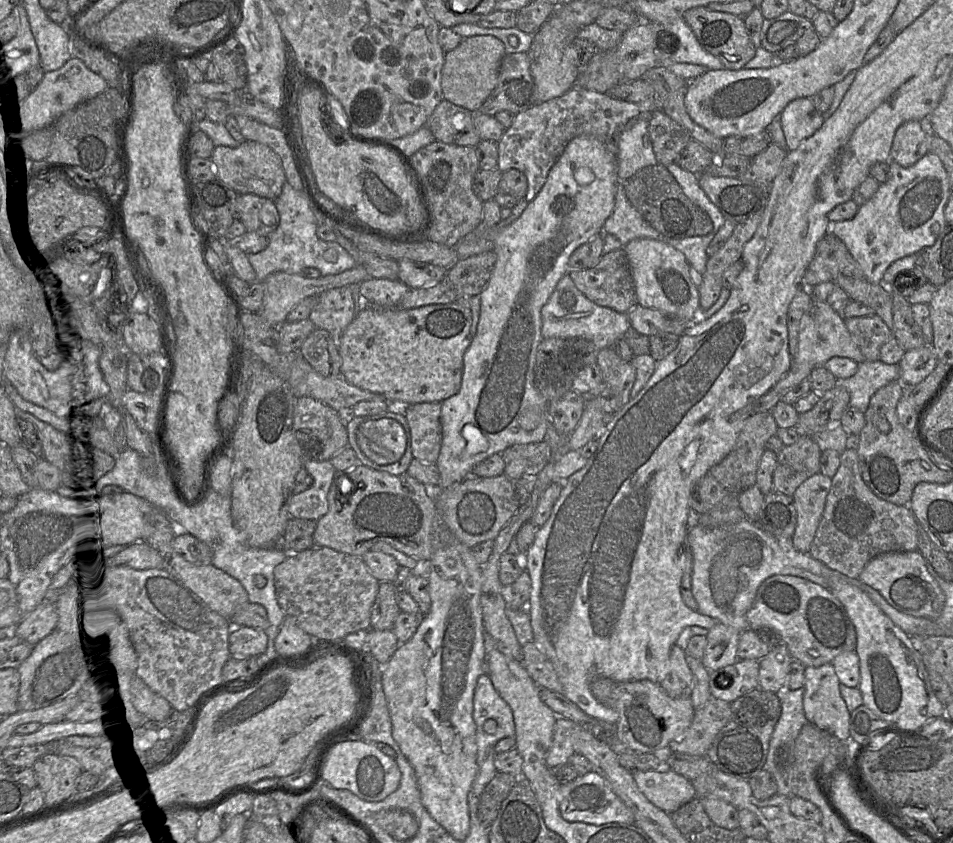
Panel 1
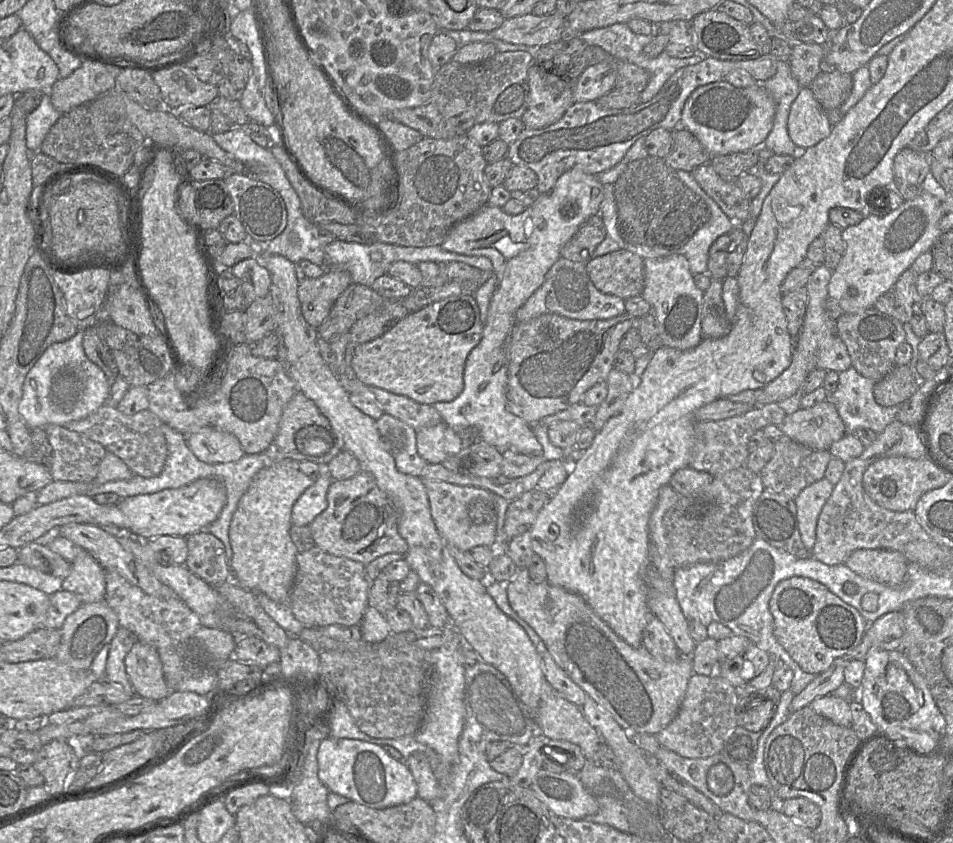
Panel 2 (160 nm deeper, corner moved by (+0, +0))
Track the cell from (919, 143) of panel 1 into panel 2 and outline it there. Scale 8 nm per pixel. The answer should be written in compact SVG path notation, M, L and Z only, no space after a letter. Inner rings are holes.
M904 147L894 158L894 177L915 186L922 186L926 175L930 172L929 154L916 152Z

